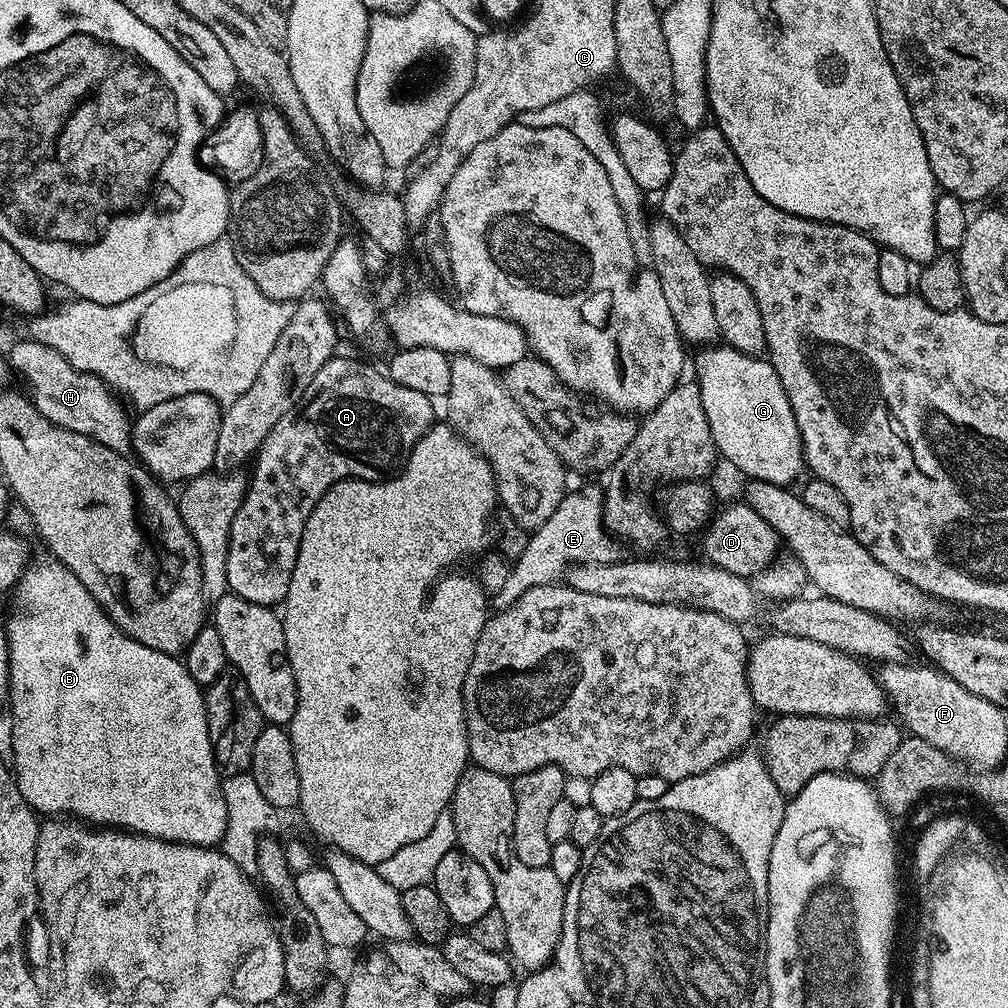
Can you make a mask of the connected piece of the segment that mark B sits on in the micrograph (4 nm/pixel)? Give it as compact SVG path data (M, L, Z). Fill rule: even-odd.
M54 558L47 559L42 561L41 564L33 563L24 572L23 576L20 577L19 583L14 589L16 613L9 618L8 626L6 626L6 633L8 635L8 698L10 709L12 708L10 719L12 722L12 741L14 742L11 767L14 769L16 785L22 794L22 798L26 798L26 802L32 808L33 812L37 814L43 814L45 812L43 815L48 818L60 818L67 814L69 817L75 818L77 821L83 822L88 826L99 826L104 830L137 832L140 836L151 836L153 840L168 840L171 844L196 844L200 848L210 848L219 845L227 828L226 802L222 796L222 786L220 784L222 777L212 757L212 743L210 742L210 734L208 733L208 719L206 718L206 706L204 705L202 686L198 682L194 682L194 678L190 678L183 659L171 656L165 652L159 652L158 650L150 650L150 646L142 646L142 642L130 638L104 613L103 606L93 598L90 590L86 590L86 586L82 586L82 582L78 582L78 578L70 569L64 564L60 564Z

